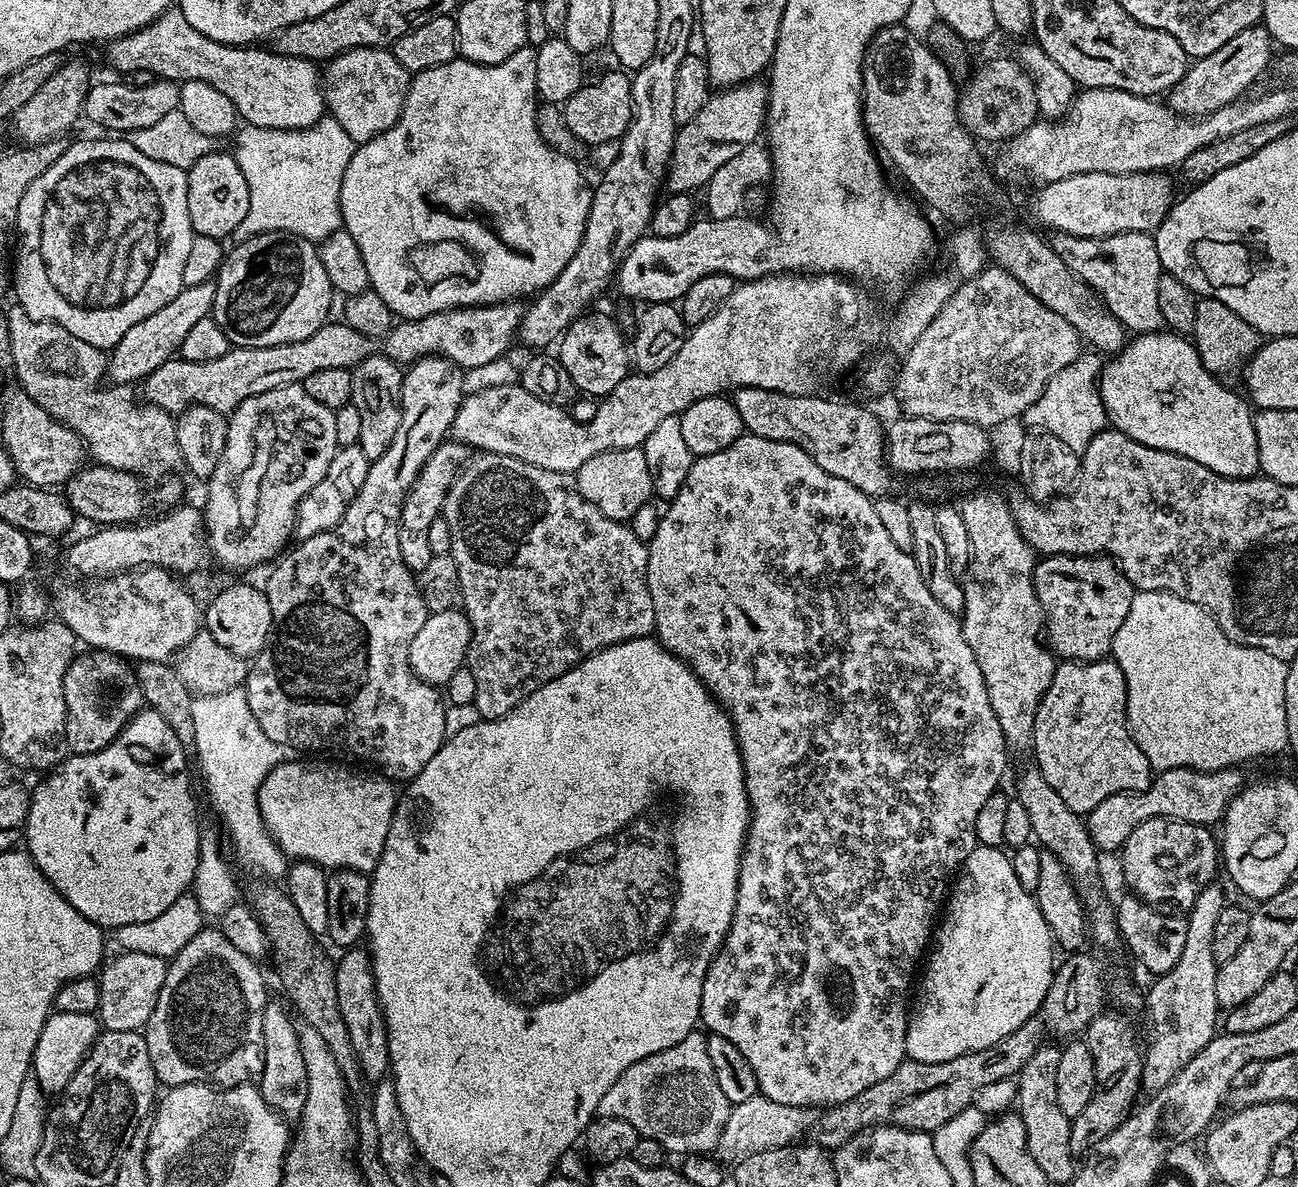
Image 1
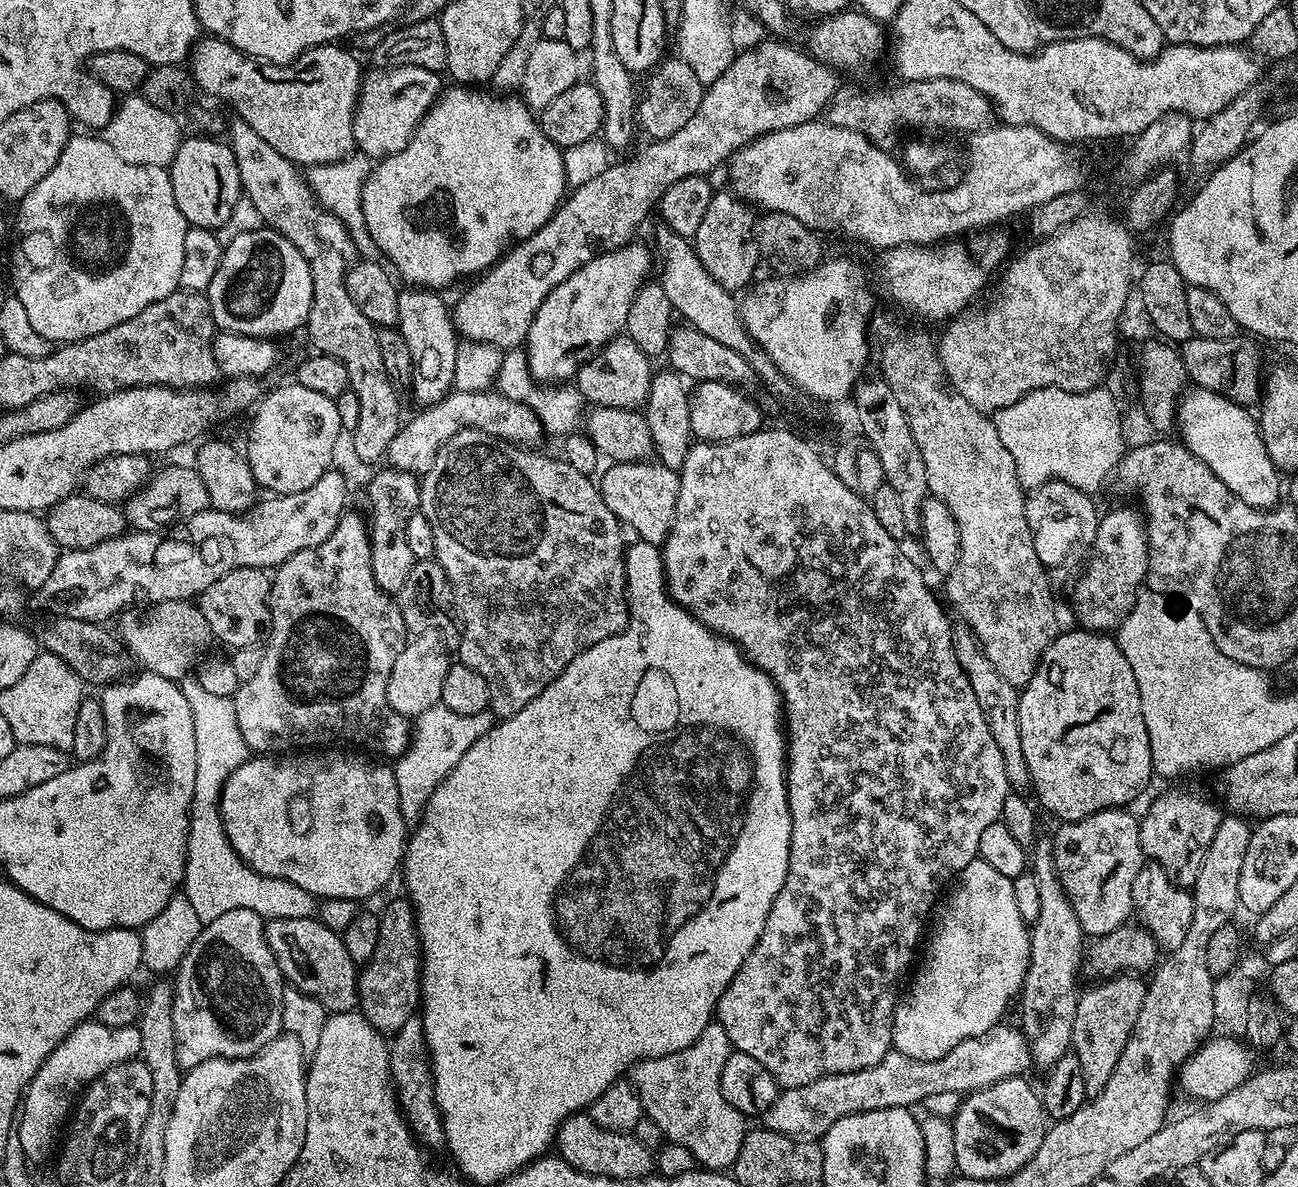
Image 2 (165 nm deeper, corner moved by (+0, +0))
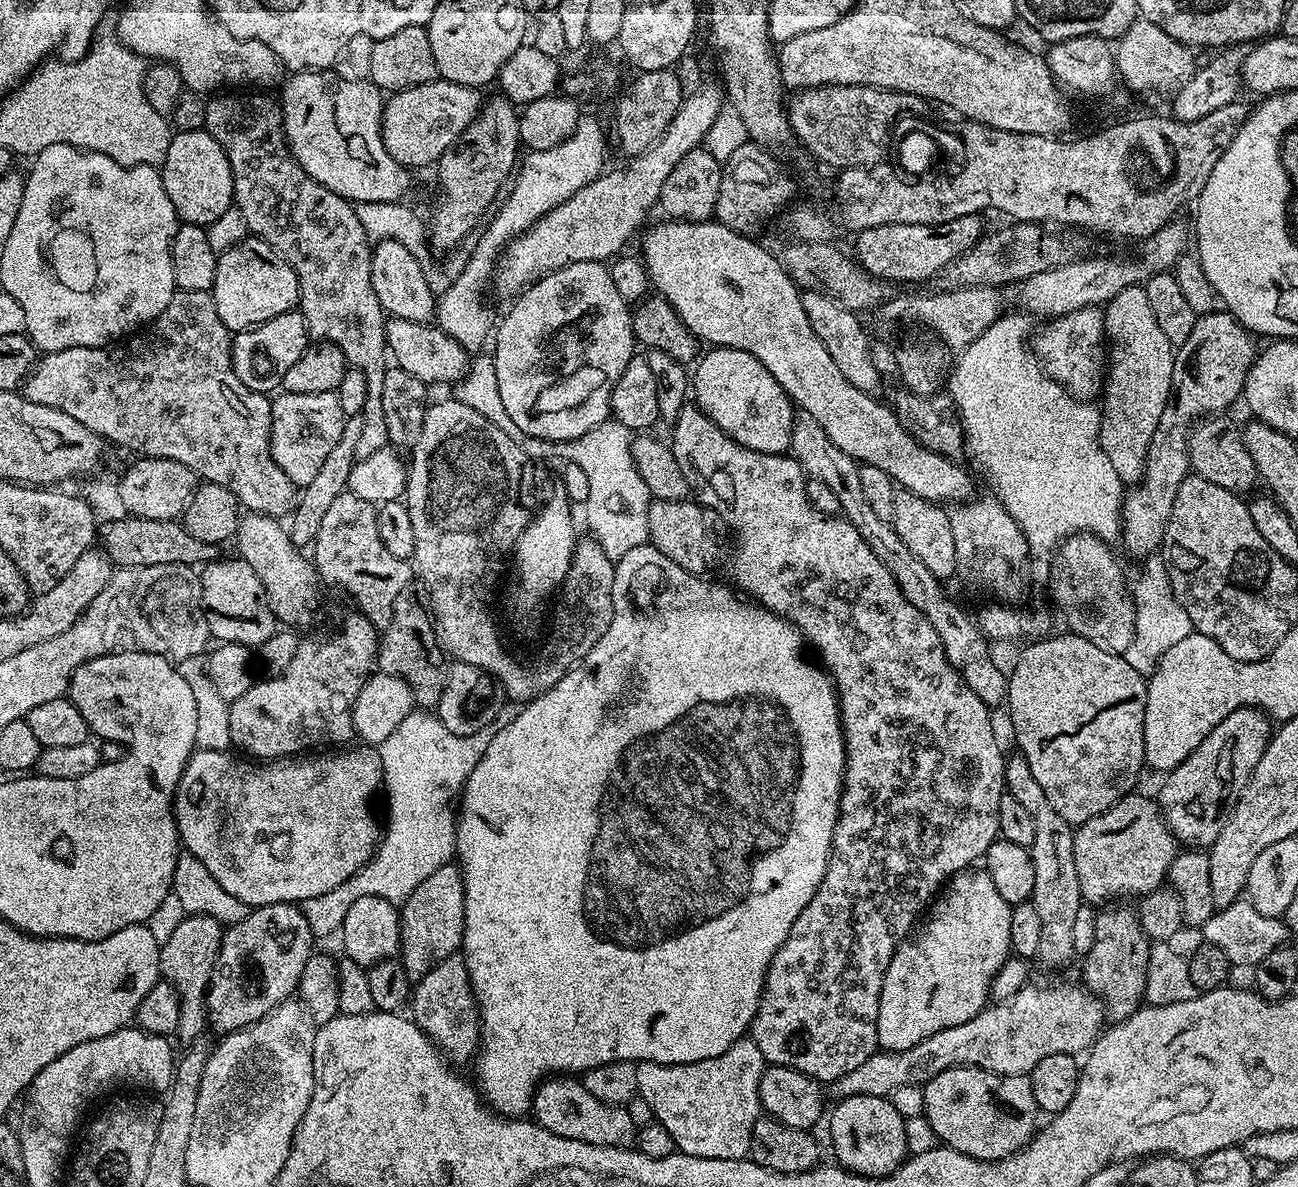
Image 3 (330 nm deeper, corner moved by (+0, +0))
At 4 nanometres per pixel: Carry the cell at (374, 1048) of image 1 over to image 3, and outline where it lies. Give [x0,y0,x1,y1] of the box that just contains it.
[398,862,464,982]

